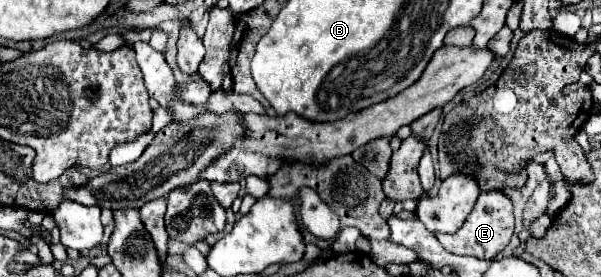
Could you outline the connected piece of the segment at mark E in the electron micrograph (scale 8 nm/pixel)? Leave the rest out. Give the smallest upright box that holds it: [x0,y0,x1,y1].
[436,191,514,261]

